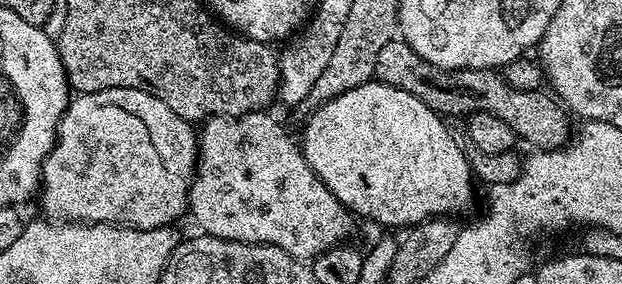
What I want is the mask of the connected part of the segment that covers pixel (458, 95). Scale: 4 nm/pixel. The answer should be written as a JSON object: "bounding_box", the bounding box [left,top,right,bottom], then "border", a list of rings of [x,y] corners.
{"bounding_box":[374,38,571,150],"border":[[[401,38],[391,40],[382,48],[374,79],[380,84],[405,90],[405,94],[413,94],[413,98],[421,98],[425,106],[444,118],[466,118],[472,112],[494,114],[509,126],[509,130],[515,132],[522,143],[524,140],[525,143],[532,144],[530,147],[535,150],[561,148],[571,138],[570,115],[554,95],[543,90],[517,90],[509,86],[509,82],[505,82],[502,71],[493,68],[445,70],[441,66],[433,66],[433,62],[425,62],[425,58],[421,58],[421,54],[417,54],[417,50],[413,50],[413,46],[409,46]]]}

